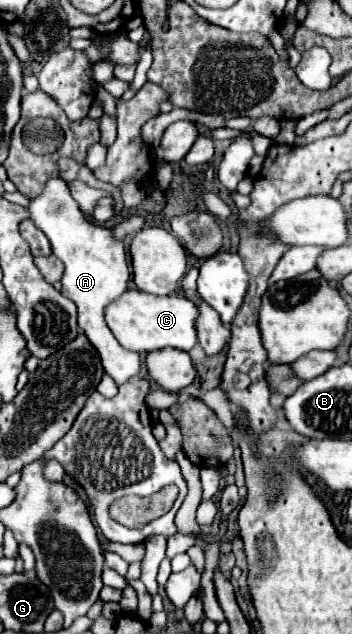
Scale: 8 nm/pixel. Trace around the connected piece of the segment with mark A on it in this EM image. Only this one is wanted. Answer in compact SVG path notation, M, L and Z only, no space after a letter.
M49 179L45 183L43 193L31 199L25 209L29 213L29 219L35 223L35 227L47 235L53 255L59 257L65 265L65 273L61 279L63 283L61 293L77 305L79 327L85 331L91 345L99 351L105 373L111 375L117 385L123 385L131 377L137 377L141 373L139 353L125 349L115 339L115 335L111 333L105 321L105 307L127 291L129 267L127 267L123 243L115 241L107 227L93 225L85 219L63 179Z

